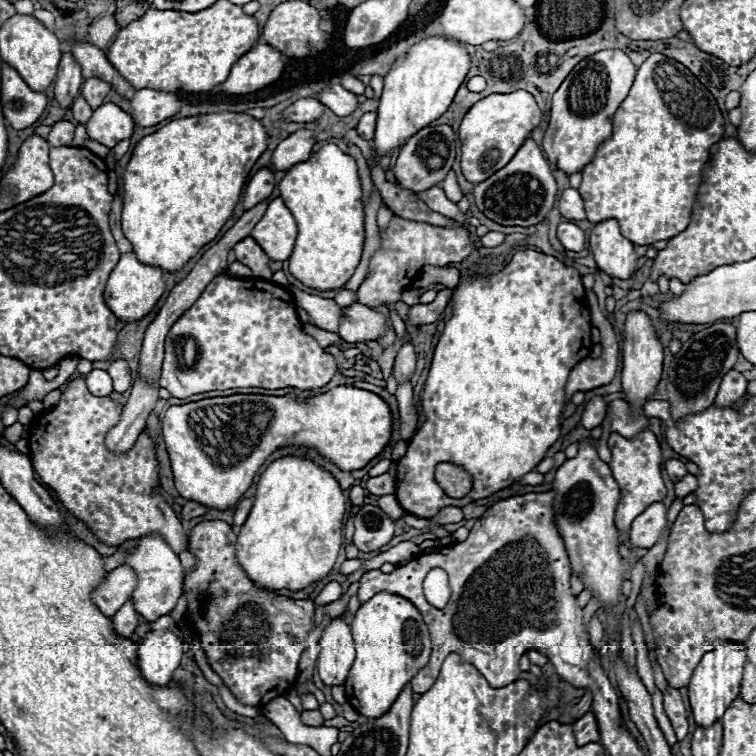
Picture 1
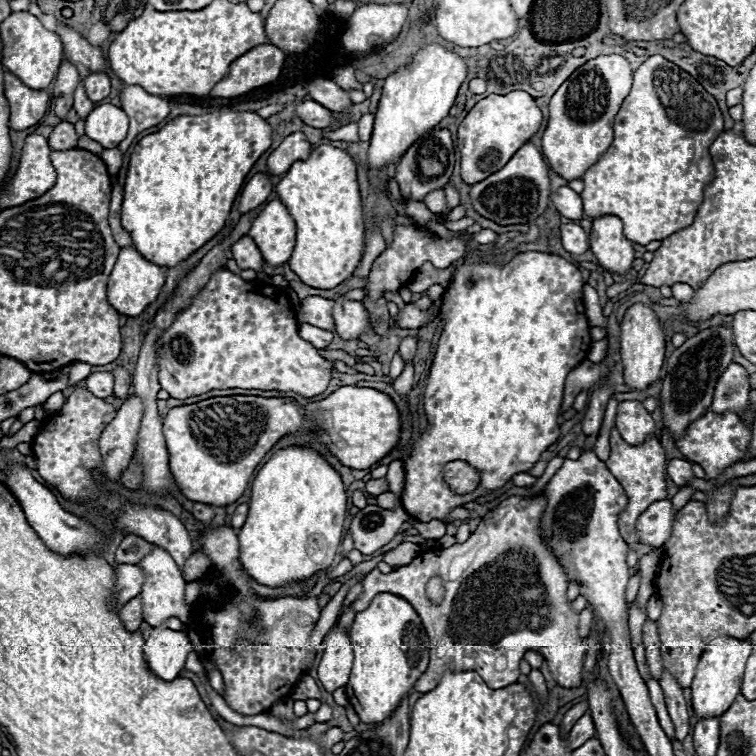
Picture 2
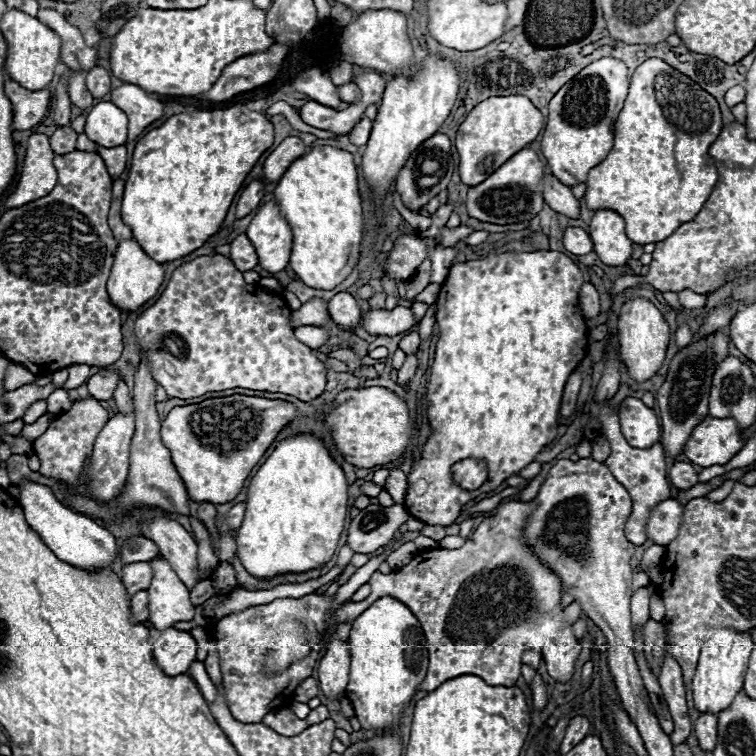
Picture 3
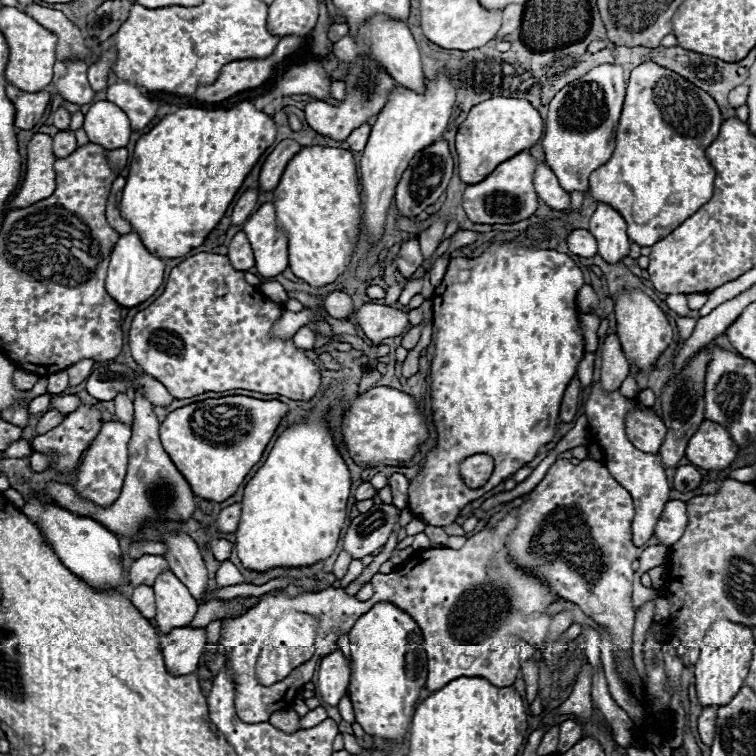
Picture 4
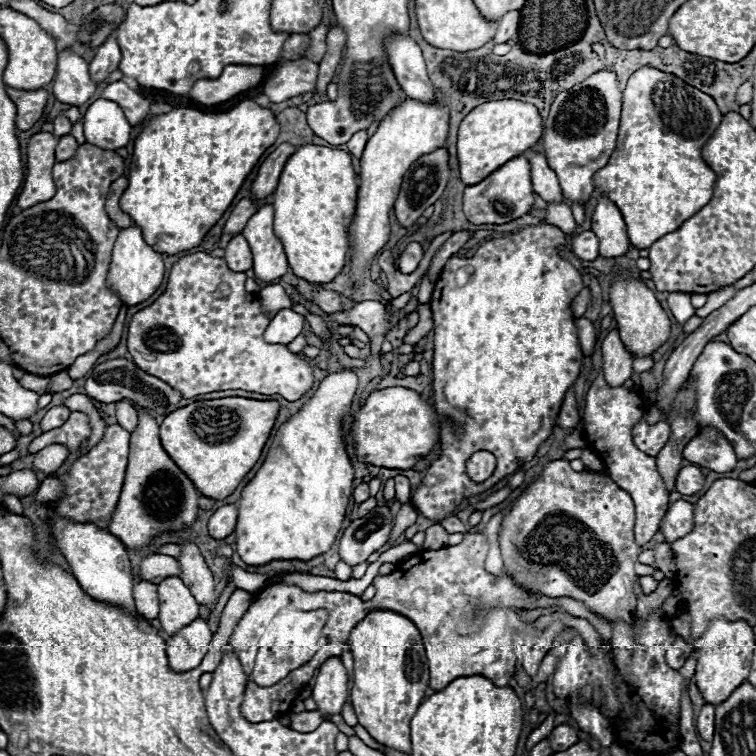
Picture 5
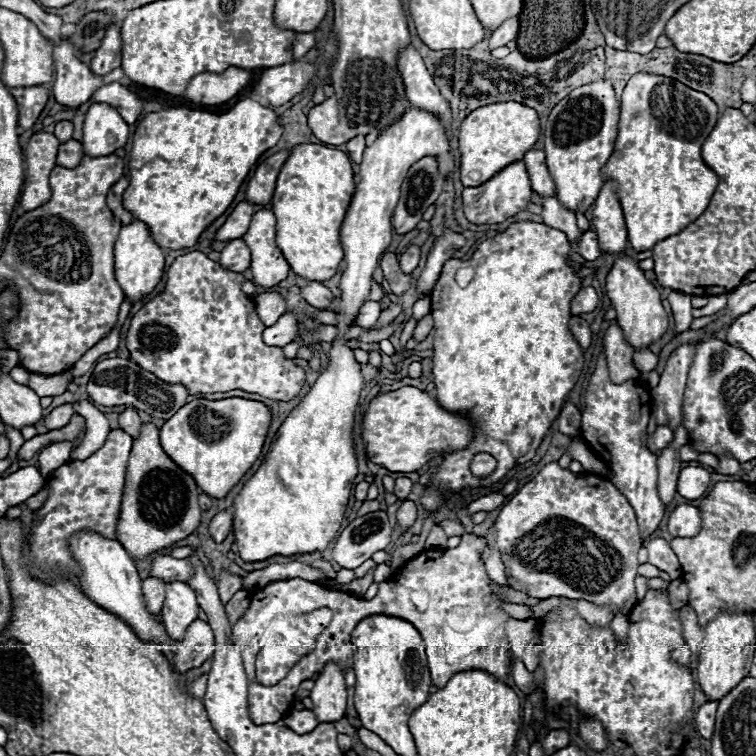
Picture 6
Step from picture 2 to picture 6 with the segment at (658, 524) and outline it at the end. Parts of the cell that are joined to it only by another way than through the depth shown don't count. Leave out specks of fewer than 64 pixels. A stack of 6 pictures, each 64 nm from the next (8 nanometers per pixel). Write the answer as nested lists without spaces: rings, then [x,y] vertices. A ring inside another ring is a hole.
[[[680,504],[672,510],[668,518],[668,532],[672,538],[696,536],[700,530],[700,512],[696,506]]]

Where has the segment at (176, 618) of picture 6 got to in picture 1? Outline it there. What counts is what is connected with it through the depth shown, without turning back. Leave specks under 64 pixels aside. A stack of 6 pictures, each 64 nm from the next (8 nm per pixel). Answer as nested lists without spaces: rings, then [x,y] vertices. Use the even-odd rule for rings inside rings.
[[[148,534],[142,538],[136,538],[136,546],[124,552],[124,566],[130,566],[136,572],[136,588],[130,596],[134,602],[134,608],[148,620],[156,620],[160,616],[166,616],[174,610],[178,598],[182,596],[182,584],[184,584],[184,568],[180,564],[178,554],[170,548],[170,544],[158,536],[158,534]]]

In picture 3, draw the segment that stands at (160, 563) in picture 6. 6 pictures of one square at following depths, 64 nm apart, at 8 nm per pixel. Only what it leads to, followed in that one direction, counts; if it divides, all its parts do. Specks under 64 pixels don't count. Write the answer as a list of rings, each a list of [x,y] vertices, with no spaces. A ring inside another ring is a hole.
[[[134,562],[122,568],[122,582],[128,598],[140,590],[146,590],[152,580],[152,568],[148,562]]]

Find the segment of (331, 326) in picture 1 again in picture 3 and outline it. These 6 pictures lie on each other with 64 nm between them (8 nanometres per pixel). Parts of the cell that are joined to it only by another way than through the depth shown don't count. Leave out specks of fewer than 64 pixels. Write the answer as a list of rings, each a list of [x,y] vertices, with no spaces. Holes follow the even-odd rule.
[[[312,298],[312,300],[304,302],[300,310],[294,310],[290,314],[292,328],[298,328],[298,326],[326,326],[328,322],[330,322],[328,304],[320,298]]]

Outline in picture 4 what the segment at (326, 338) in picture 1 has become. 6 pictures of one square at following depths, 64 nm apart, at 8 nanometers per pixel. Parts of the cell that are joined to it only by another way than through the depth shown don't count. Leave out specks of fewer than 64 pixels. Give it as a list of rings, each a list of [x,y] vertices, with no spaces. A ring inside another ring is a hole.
[[[304,326],[304,328],[300,328],[300,330],[294,334],[294,344],[296,344],[298,348],[312,350],[312,348],[314,348],[314,342],[316,342],[316,336],[318,336],[318,332],[314,332],[312,328]]]

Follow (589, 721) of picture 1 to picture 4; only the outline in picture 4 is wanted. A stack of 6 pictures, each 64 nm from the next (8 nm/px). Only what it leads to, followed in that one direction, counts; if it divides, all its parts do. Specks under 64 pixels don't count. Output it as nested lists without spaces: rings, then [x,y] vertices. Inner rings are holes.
[[[566,720],[566,722],[562,722],[562,726],[560,726],[558,752],[560,752],[560,754],[568,752],[576,742],[582,740],[582,734],[584,734],[582,722],[578,722],[578,720]]]

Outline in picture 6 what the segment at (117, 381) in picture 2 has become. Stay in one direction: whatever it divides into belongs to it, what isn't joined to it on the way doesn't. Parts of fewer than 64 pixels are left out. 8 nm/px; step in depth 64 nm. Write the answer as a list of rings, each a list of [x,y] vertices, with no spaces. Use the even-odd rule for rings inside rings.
[[[124,408],[120,412],[120,428],[124,432],[128,432],[132,438],[136,438],[140,434],[140,426],[142,426],[142,420],[134,408]]]

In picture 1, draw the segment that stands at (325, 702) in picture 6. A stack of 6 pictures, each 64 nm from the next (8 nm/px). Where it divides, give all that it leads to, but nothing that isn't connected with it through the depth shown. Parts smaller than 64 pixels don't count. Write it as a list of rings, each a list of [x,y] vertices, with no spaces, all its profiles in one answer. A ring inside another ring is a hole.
[[[344,616],[332,618],[318,642],[318,674],[326,686],[340,686],[354,660],[352,630]]]

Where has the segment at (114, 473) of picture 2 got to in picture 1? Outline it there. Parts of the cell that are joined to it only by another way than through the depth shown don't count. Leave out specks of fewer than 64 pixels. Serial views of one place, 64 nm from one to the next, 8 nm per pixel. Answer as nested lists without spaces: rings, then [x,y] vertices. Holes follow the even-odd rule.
[[[136,376],[132,384],[132,394],[124,404],[122,420],[106,436],[108,448],[112,448],[114,452],[126,452],[128,448],[132,448],[132,444],[136,442],[136,436],[144,430],[148,414],[154,410],[158,392],[160,392],[160,384],[156,382],[150,384],[144,378]]]

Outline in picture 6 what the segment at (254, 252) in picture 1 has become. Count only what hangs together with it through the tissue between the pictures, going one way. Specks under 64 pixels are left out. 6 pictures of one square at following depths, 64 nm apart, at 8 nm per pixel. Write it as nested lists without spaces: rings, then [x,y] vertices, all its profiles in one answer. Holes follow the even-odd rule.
[[[242,238],[230,240],[222,250],[220,264],[230,272],[244,272],[250,268],[250,250]]]

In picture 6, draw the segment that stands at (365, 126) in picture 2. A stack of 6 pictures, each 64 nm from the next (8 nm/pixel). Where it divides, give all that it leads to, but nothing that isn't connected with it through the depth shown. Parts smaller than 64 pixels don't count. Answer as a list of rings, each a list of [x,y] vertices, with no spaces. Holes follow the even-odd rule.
[[[354,136],[346,146],[348,146],[348,156],[350,156],[354,162],[360,162],[360,160],[362,160],[362,152],[364,152],[364,148],[366,148],[364,136]]]

